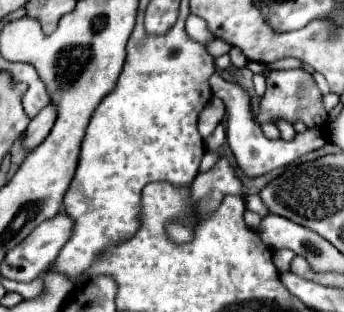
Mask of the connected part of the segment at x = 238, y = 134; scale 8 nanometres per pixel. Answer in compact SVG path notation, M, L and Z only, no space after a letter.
M214 74L210 78L210 88L212 88L212 94L216 98L220 98L226 106L226 122L228 122L228 128L226 128L226 138L228 138L228 144L236 156L236 162L238 166L248 174L248 176L260 176L260 174L266 174L274 168L282 168L282 166L288 166L292 164L294 160L298 160L300 156L312 152L312 150L318 150L326 144L326 136L322 130L304 130L300 134L296 134L292 140L268 140L260 126L256 126L254 122L254 114L252 114L252 102L250 102L250 96L248 92L240 86L240 84L234 84L234 82L228 82L224 80L220 74Z

